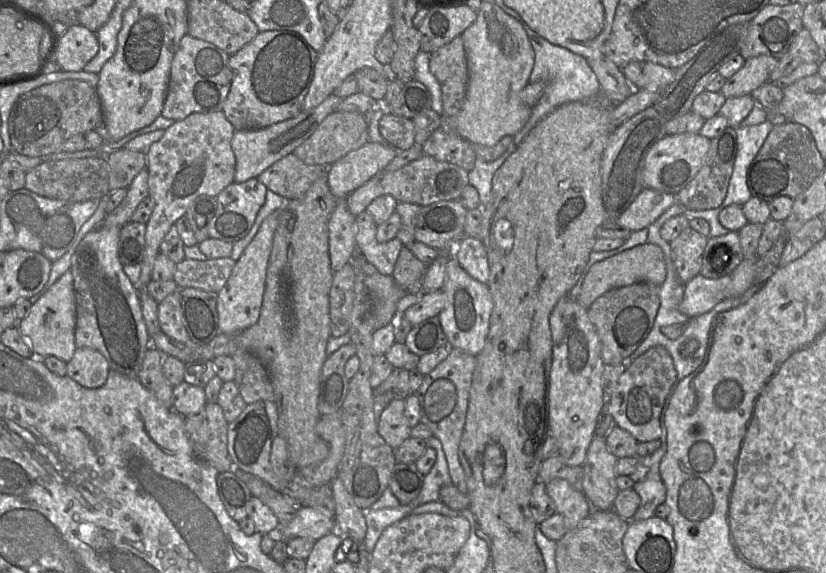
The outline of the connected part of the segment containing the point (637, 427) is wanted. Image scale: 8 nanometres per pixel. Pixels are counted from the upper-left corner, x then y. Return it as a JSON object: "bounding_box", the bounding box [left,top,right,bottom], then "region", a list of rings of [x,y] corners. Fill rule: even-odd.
{"bounding_box":[606,346,677,442],"region":[[[655,346],[640,355],[626,367],[612,393],[607,395],[606,405],[616,426],[629,432],[638,442],[659,440],[660,417],[677,381],[673,359],[664,347]]]}

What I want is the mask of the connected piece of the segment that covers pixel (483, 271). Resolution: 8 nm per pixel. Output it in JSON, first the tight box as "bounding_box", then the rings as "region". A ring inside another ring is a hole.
{"bounding_box":[454,236,489,284],"region":[[[462,236],[454,247],[454,257],[472,278],[483,284],[488,283],[489,264],[486,249],[480,239]]]}

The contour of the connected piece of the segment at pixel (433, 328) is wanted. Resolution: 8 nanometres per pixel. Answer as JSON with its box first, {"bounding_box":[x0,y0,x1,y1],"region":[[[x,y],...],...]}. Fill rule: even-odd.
{"bounding_box":[405,317,449,356],"region":[[[438,317],[412,326],[405,345],[418,356],[423,356],[449,344]]]}

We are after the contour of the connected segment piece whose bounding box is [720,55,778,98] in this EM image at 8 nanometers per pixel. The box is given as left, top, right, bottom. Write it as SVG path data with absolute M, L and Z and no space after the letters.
M767 55L746 59L744 65L725 80L720 89L721 94L726 98L752 95L759 87L769 82L769 76L777 64L777 58Z

